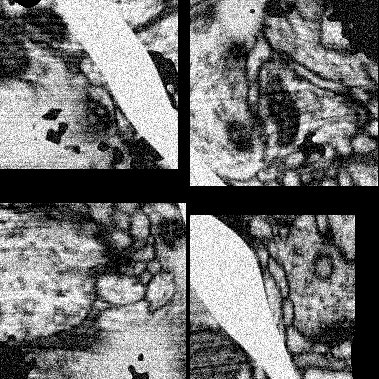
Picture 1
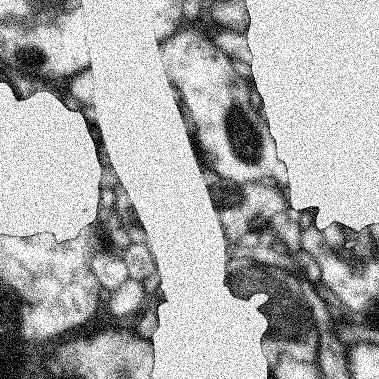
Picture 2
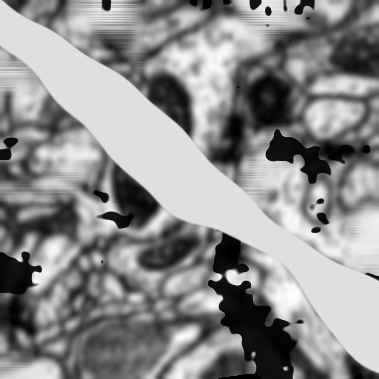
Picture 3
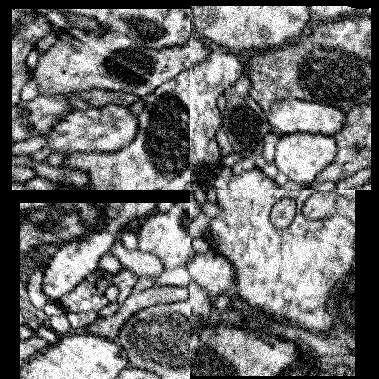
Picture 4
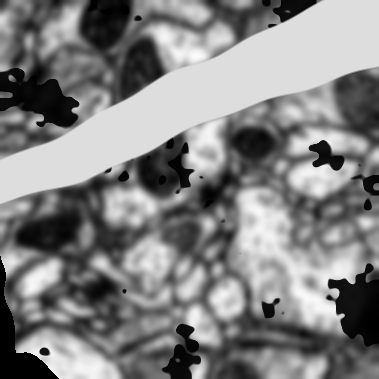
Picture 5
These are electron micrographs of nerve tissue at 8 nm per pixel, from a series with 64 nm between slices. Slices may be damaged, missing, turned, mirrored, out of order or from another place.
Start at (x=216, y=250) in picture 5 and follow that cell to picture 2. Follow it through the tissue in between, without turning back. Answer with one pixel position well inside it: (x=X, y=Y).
(x=120, y=239)

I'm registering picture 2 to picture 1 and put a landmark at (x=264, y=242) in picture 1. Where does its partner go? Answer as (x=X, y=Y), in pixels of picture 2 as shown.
(x=283, y=231)

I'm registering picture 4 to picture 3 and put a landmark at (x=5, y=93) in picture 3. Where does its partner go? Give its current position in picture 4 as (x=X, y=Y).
(x=28, y=74)

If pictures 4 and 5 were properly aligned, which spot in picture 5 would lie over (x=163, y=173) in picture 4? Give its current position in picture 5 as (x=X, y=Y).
(x=156, y=200)

